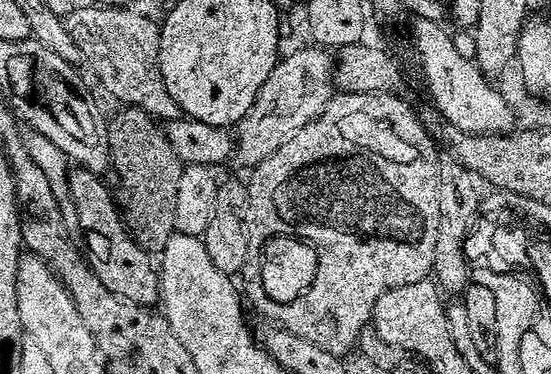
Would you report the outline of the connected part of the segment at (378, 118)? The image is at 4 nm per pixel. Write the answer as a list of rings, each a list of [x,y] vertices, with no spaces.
[[[348,91],[336,94],[327,102],[327,108],[305,129],[297,129],[277,153],[269,153],[265,161],[254,164],[251,176],[246,176],[247,208],[245,209],[245,229],[247,230],[247,256],[241,272],[241,287],[245,299],[251,303],[272,324],[285,328],[305,341],[313,341],[321,349],[340,357],[346,351],[354,352],[359,342],[361,329],[372,322],[375,306],[388,287],[400,287],[406,283],[416,283],[432,274],[433,248],[437,246],[437,225],[441,225],[441,208],[437,202],[437,173],[439,172],[440,148],[431,134],[424,129],[416,108],[411,108],[395,93],[381,91]]]

